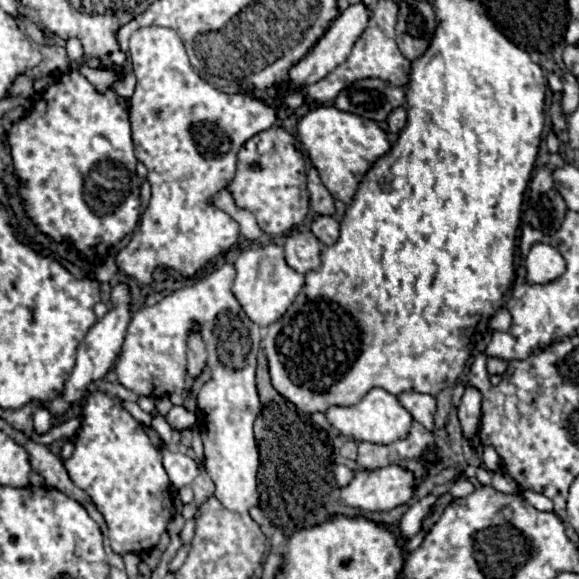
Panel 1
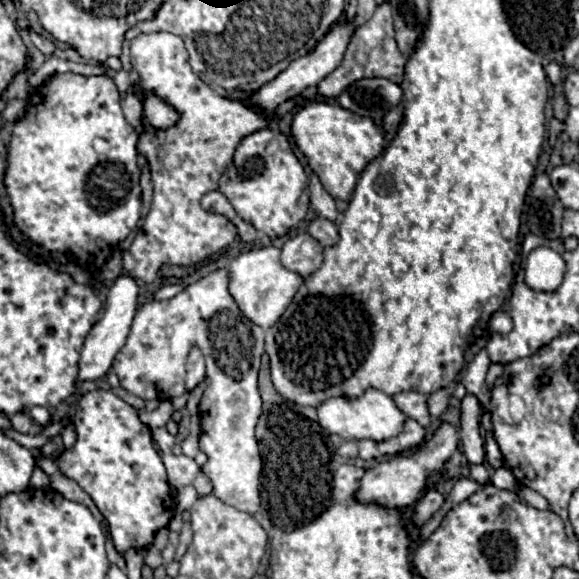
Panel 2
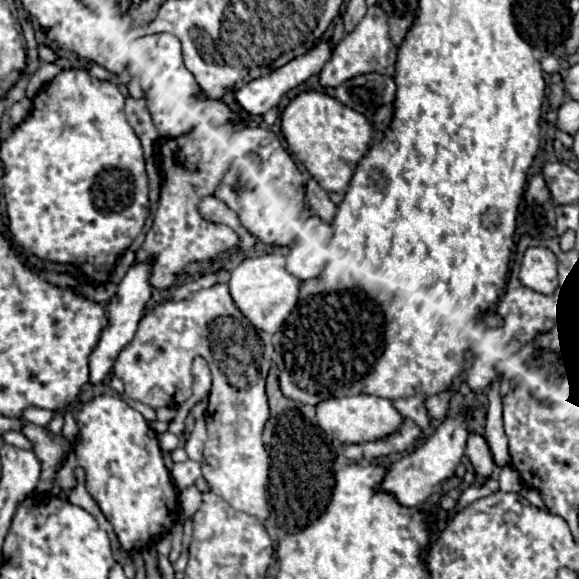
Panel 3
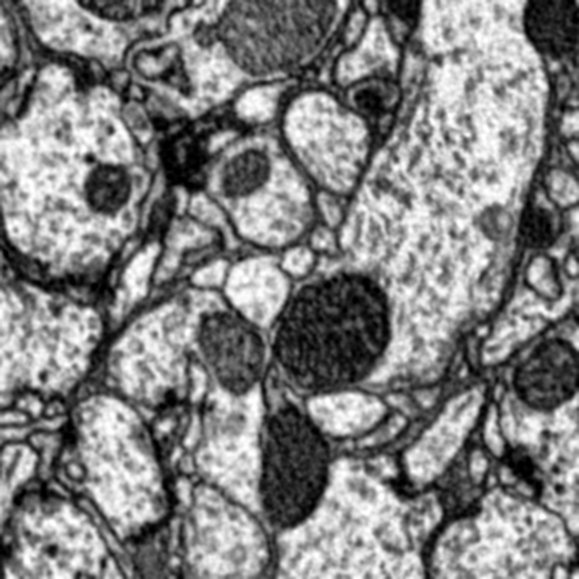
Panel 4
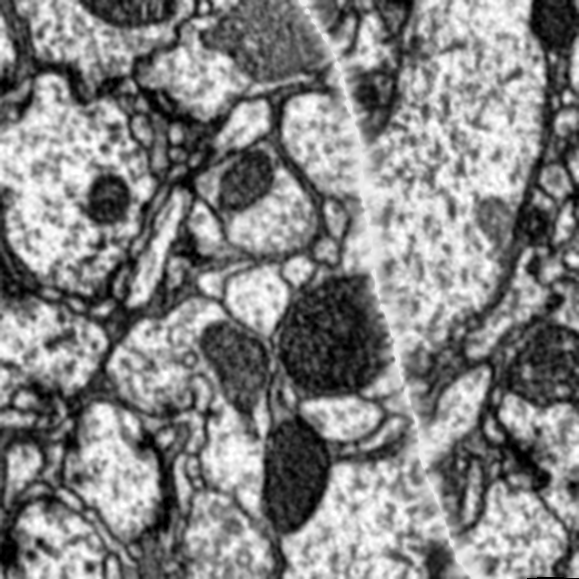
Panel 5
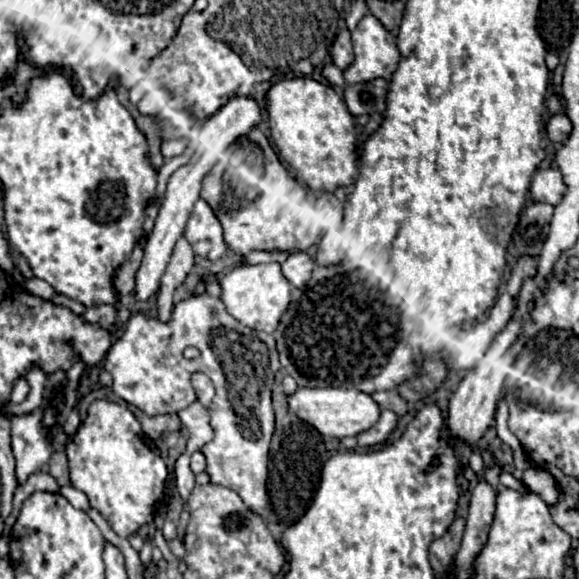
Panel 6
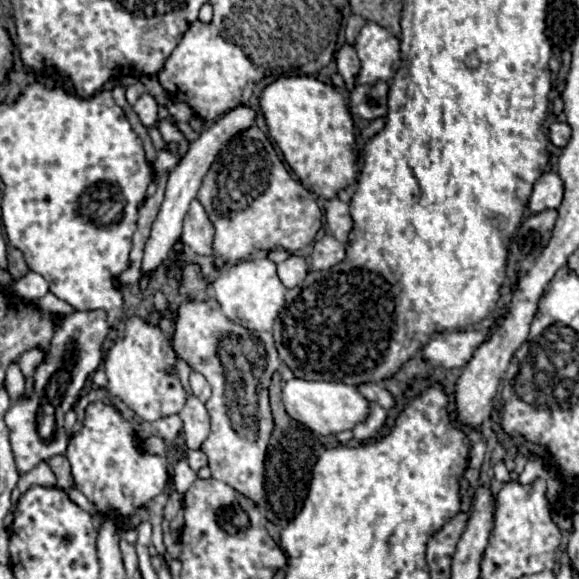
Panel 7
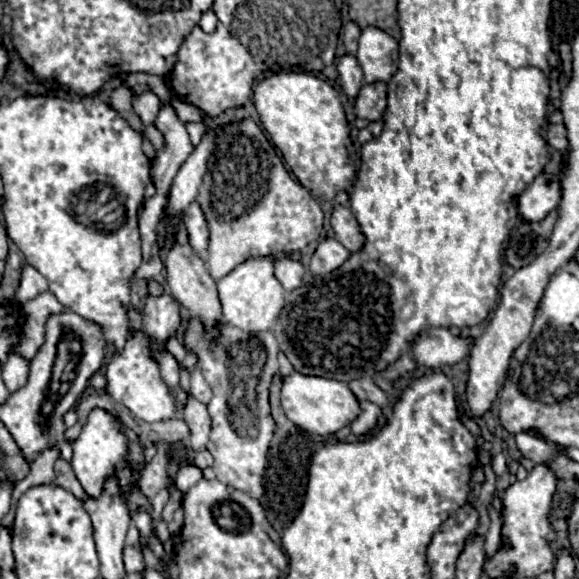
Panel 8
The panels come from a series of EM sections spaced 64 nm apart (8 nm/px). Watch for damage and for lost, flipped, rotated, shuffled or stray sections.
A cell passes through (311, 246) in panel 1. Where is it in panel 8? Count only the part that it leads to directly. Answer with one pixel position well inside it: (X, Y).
(289, 273)

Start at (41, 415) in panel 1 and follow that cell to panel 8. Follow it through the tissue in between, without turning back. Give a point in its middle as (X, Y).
(15, 374)

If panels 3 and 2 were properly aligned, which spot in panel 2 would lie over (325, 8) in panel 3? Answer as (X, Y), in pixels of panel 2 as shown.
(330, 12)

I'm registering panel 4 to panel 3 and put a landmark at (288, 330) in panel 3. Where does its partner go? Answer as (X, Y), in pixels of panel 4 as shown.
(283, 326)

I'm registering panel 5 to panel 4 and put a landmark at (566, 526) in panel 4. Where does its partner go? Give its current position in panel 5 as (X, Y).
(564, 520)

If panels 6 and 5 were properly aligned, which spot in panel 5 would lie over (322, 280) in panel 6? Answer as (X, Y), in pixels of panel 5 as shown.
(320, 284)

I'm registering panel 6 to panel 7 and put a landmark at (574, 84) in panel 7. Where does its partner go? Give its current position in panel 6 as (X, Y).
(570, 82)

